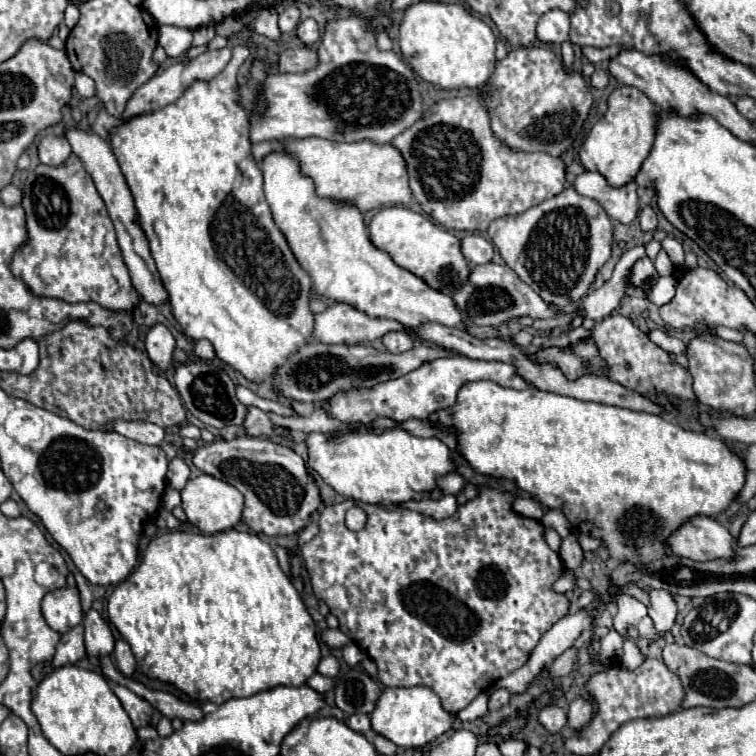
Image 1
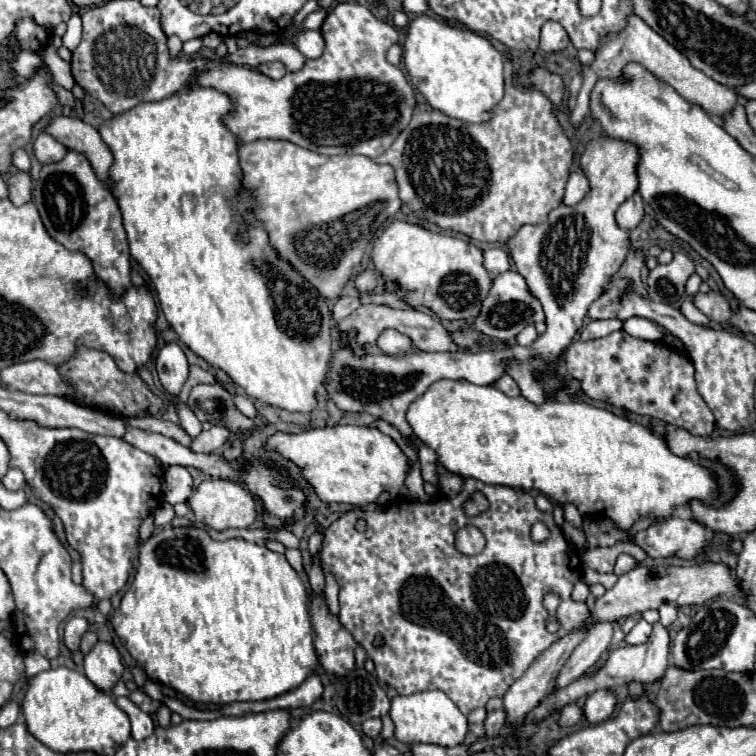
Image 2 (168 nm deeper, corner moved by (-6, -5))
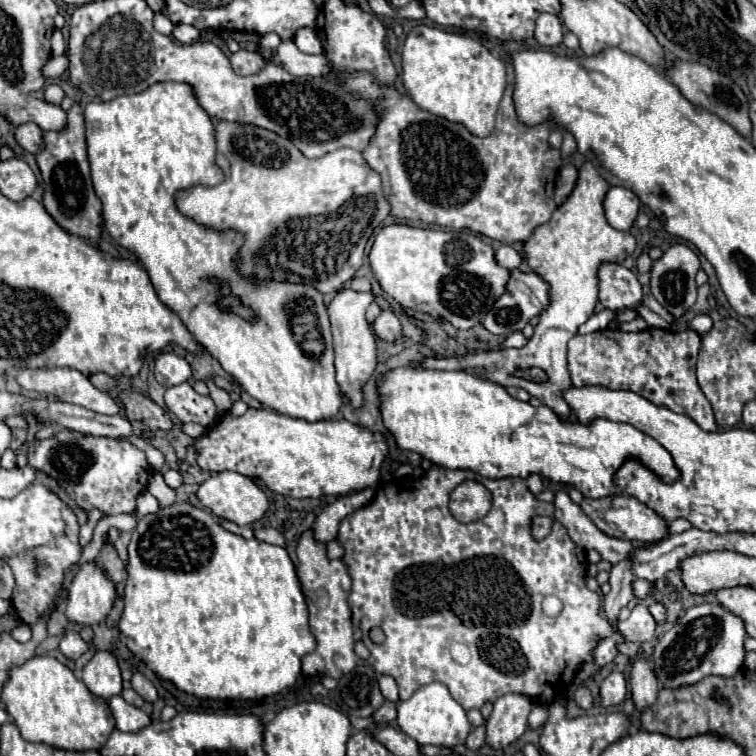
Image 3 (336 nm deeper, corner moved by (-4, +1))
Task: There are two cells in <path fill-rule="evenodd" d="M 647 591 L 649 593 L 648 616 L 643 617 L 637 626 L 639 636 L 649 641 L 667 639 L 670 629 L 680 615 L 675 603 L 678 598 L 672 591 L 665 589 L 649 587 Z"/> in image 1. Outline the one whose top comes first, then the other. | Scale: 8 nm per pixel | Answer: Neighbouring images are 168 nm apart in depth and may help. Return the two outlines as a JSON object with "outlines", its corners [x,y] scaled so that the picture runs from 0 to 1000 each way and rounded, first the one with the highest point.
{"outlines":[[[[856,778],[858,800],[856,800],[857,815],[864,820],[869,835],[885,837],[894,824],[899,808],[896,810],[897,791],[889,782],[880,779]]],[[[858,815],[851,816],[851,819],[848,819],[845,828],[843,828],[843,833],[848,844],[852,843],[858,848],[862,847],[872,848],[872,847],[882,845],[884,843],[882,837],[873,837],[873,835],[869,835],[869,831],[866,829],[864,820]]]]}

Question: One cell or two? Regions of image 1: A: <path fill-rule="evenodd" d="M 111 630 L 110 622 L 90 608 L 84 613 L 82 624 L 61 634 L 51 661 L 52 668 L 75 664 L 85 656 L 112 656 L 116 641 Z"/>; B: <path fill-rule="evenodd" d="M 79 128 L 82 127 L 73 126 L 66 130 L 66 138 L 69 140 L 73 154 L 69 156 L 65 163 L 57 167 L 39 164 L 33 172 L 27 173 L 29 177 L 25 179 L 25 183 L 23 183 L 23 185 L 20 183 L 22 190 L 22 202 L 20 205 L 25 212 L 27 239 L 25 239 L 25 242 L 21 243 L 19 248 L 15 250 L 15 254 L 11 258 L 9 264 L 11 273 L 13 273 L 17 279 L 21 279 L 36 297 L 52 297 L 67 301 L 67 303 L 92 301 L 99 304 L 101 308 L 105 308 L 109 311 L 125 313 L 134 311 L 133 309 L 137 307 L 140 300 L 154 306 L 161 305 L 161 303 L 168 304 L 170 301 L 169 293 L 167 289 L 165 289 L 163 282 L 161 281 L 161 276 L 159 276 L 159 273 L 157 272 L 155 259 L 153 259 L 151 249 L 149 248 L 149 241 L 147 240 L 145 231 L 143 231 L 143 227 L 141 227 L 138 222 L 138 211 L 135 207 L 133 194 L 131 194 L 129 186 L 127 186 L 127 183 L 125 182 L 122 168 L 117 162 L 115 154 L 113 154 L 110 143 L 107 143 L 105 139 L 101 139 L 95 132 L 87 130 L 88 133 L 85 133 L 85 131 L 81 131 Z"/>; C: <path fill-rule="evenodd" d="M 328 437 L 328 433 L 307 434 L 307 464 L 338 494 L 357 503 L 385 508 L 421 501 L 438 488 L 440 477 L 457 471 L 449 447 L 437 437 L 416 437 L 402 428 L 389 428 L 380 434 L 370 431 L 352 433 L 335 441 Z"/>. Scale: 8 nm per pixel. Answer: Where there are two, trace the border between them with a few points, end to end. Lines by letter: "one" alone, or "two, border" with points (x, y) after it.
A: two, border (82, 623), (84, 646), (88, 655)
B: two, border (73, 154), (82, 162), (105, 205), (130, 283), (140, 299)
C: one

